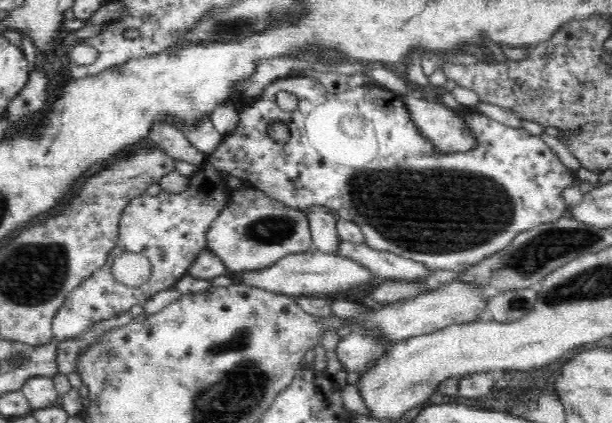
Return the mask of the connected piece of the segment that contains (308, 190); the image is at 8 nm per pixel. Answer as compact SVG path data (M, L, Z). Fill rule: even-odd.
M288 75L269 79L269 83L265 83L257 95L241 97L237 112L240 116L238 126L230 134L224 135L219 147L207 154L203 165L187 179L187 191L167 193L161 190L156 196L143 193L128 200L118 215L117 240L107 255L108 261L103 268L69 291L53 315L50 333L57 343L80 337L95 322L116 318L135 305L143 306L147 299L153 297L153 293L173 288L187 274L192 261L205 249L206 228L231 201L231 189L223 175L241 179L283 206L304 211L314 204L328 207L336 216L351 220L361 228L367 247L421 262L432 270L451 271L469 269L479 261L505 250L517 234L563 217L568 205L561 193L567 187L578 184L575 172L565 167L538 135L522 127L503 125L477 113L461 115L464 127L474 139L472 148L457 152L455 159L452 155L435 154L428 141L424 141L412 127L413 122L407 116L401 96L381 85L363 84L347 91L331 93L317 78ZM281 91L293 93L293 107L289 107L289 111L277 105L277 95L281 95ZM273 123L287 123L291 127L291 139L287 145L277 145L269 139L267 126ZM126 252L142 254L150 261L150 278L139 288L127 286L111 274L113 261Z

